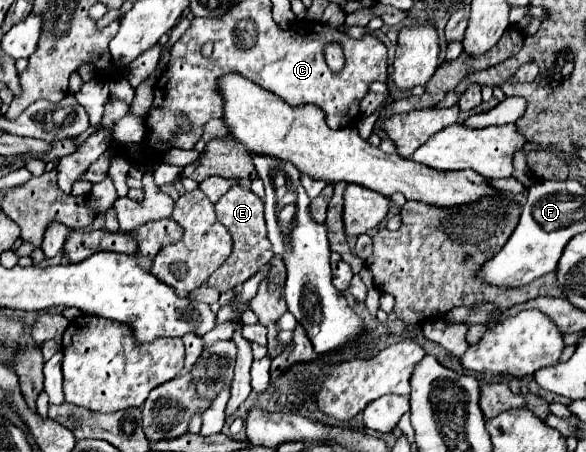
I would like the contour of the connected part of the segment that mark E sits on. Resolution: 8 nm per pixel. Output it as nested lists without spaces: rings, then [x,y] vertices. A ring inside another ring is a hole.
[[[235,184],[215,204],[215,214],[217,214],[217,220],[229,230],[233,238],[233,250],[231,250],[231,256],[221,264],[221,268],[215,270],[215,274],[211,274],[209,286],[219,288],[219,290],[233,290],[245,280],[249,280],[253,274],[257,274],[273,258],[271,242],[267,238],[265,218],[263,218],[263,200],[255,196],[249,188]]]

